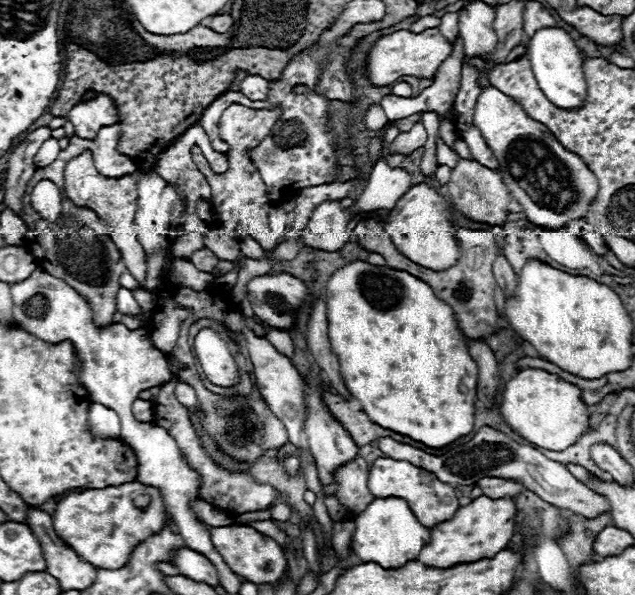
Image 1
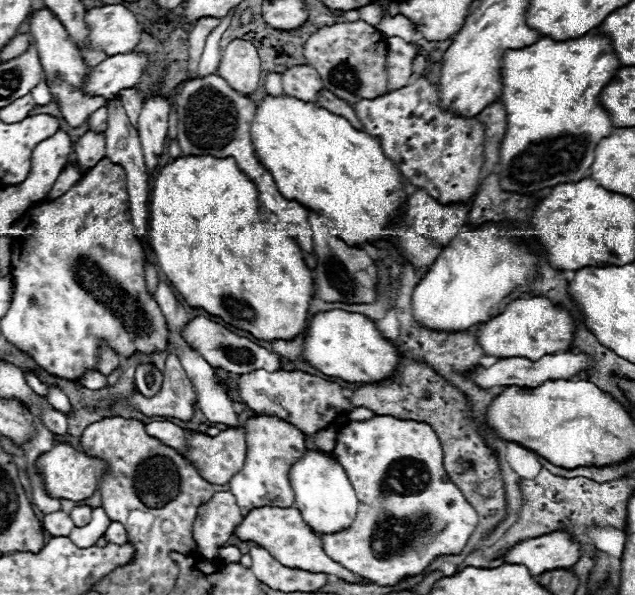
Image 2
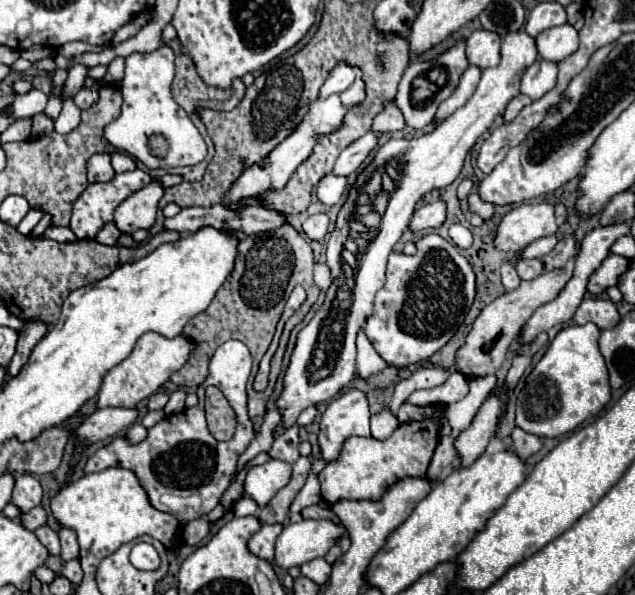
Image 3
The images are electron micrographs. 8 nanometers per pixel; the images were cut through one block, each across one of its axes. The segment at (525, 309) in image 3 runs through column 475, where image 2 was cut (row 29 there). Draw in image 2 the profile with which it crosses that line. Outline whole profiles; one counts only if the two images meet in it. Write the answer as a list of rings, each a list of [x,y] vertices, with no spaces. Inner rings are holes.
[[[362,20],[324,26],[308,40],[304,48],[306,62],[314,66],[314,70],[318,70],[324,88],[332,94],[338,94],[338,98],[342,98],[350,106],[354,106],[354,102],[360,102],[362,98],[374,100],[388,92],[386,54],[386,36]]]

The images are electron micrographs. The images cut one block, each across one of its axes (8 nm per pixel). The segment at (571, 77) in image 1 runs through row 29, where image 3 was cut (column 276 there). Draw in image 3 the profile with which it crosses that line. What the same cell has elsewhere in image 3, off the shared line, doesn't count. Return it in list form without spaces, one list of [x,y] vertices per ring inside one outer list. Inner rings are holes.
[[[326,518],[290,524],[278,536],[276,564],[288,570],[290,566],[302,566],[318,556],[326,556],[326,552],[346,534],[342,524]]]

